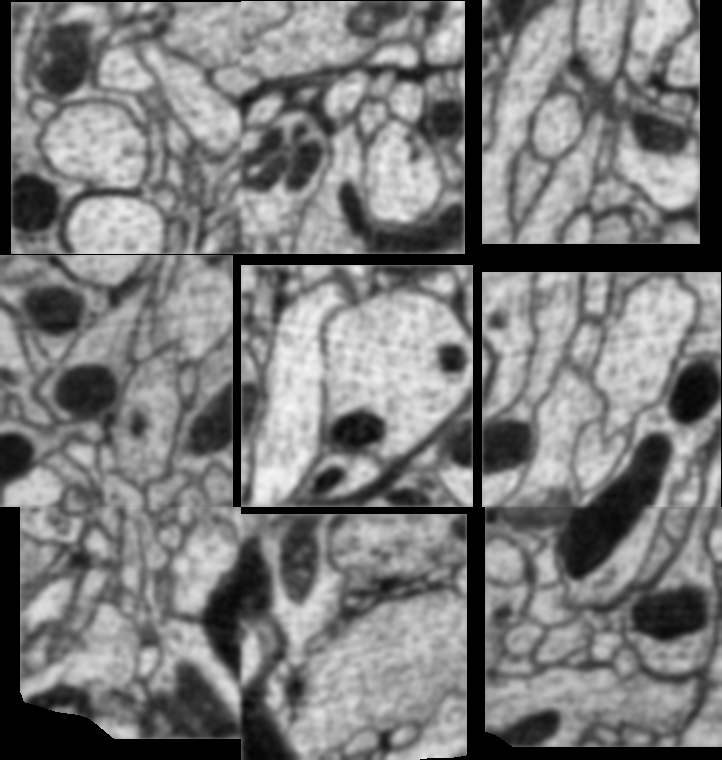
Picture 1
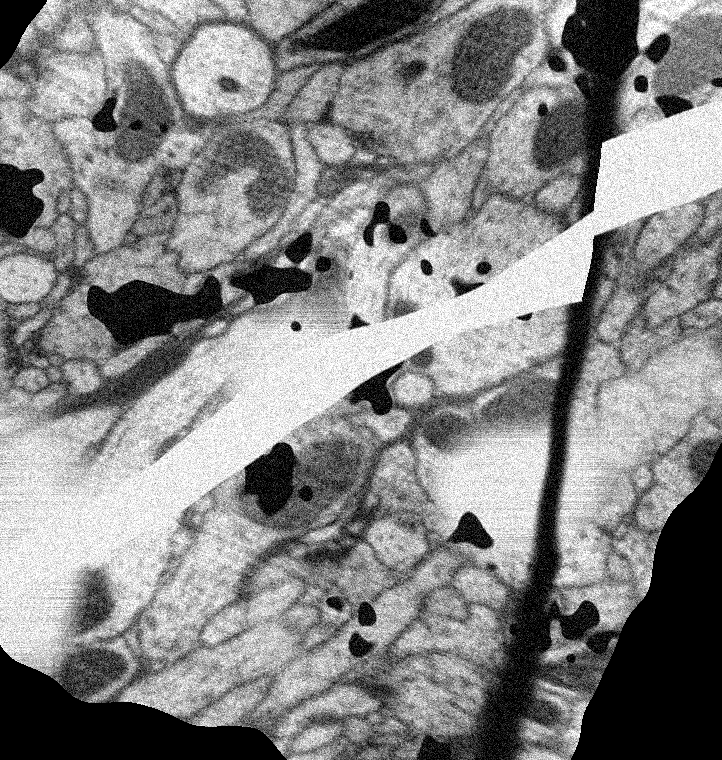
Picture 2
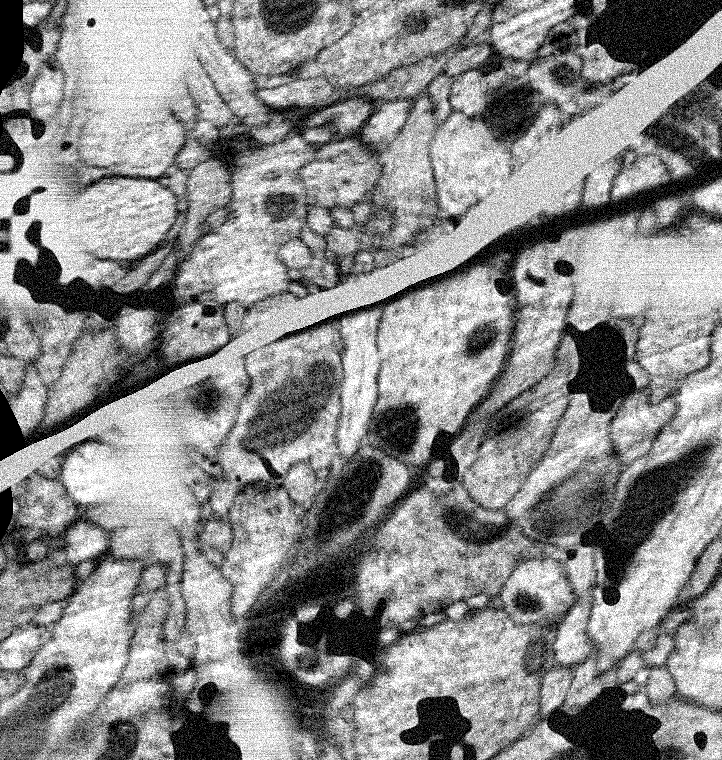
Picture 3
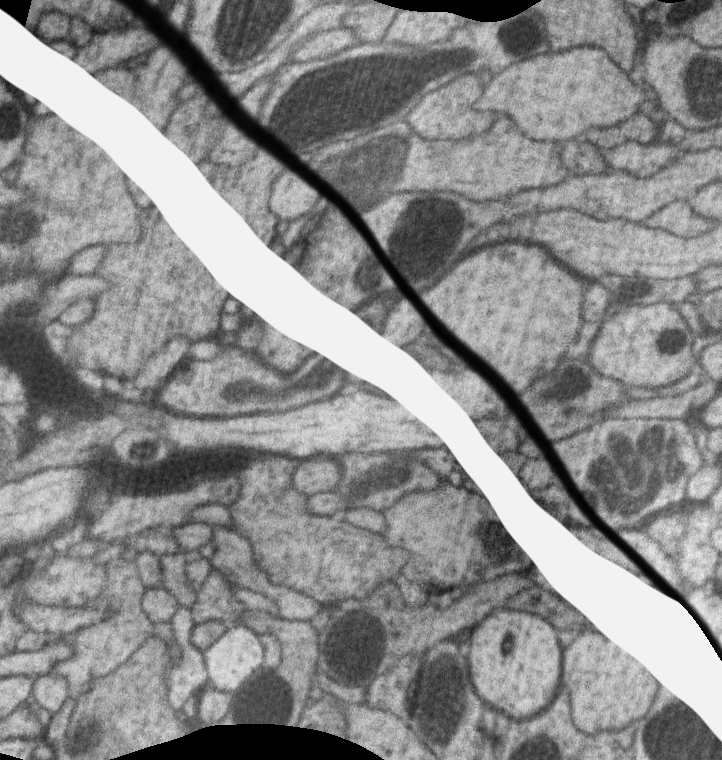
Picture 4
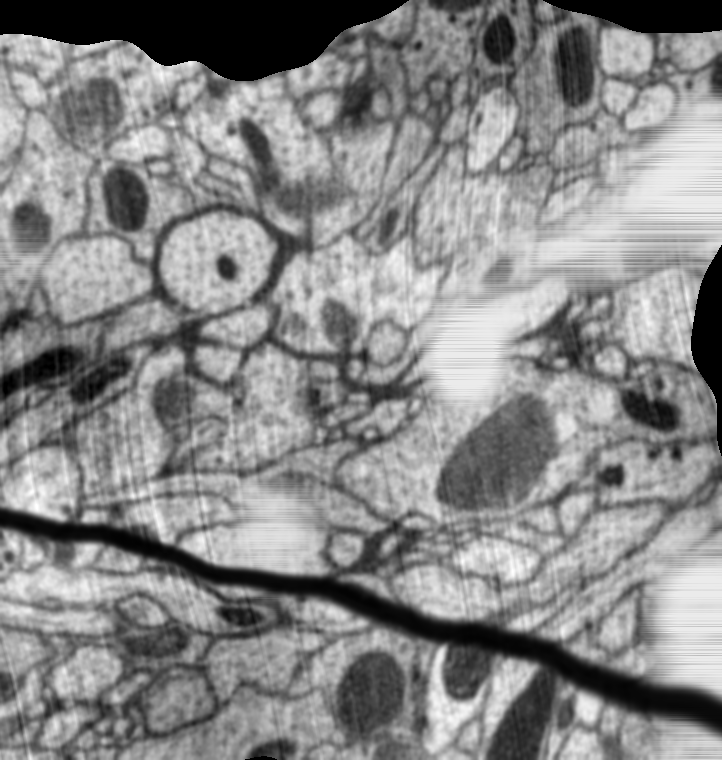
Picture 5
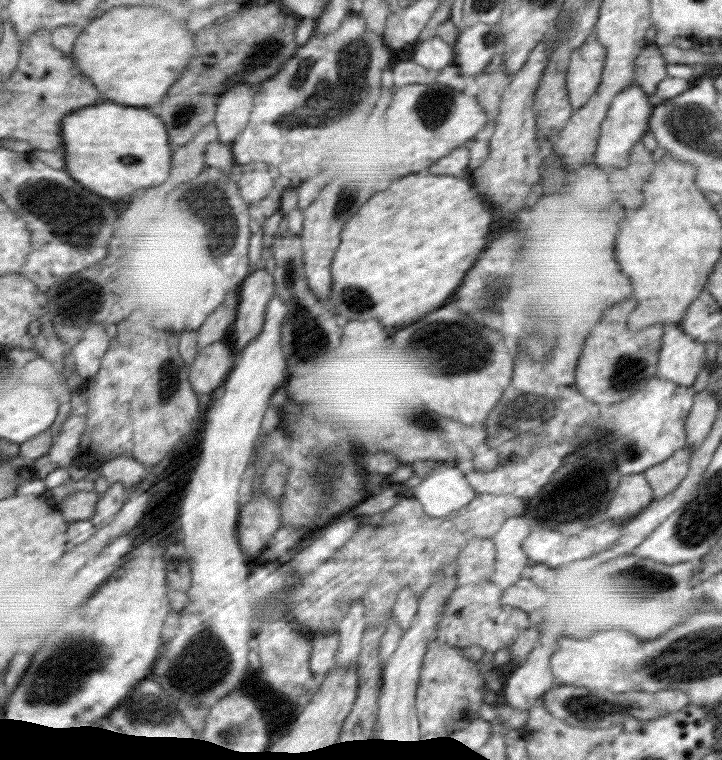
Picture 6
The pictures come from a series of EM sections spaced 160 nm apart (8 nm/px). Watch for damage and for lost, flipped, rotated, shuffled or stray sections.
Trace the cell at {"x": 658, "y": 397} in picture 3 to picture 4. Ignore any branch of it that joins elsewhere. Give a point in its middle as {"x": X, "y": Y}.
{"x": 554, "y": 97}

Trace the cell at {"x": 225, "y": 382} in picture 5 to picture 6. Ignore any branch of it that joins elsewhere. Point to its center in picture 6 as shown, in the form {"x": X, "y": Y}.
{"x": 256, "y": 186}

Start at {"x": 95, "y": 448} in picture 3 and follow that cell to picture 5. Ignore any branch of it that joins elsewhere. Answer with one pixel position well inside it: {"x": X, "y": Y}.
{"x": 492, "y": 123}

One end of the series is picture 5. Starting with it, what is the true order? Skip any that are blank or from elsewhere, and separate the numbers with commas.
5, 2, 6, 4, 1, 3

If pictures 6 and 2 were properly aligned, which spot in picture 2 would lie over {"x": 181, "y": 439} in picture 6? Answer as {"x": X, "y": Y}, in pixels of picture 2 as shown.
{"x": 160, "y": 352}

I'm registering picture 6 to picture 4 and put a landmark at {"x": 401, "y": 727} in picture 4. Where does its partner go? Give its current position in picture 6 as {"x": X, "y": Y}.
{"x": 14, "y": 236}

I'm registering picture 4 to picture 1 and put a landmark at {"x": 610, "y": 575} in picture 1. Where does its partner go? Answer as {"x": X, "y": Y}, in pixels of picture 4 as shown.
{"x": 265, "y": 96}

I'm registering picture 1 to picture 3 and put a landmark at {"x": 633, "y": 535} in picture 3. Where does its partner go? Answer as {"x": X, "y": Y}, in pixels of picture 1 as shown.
{"x": 584, "y": 544}

